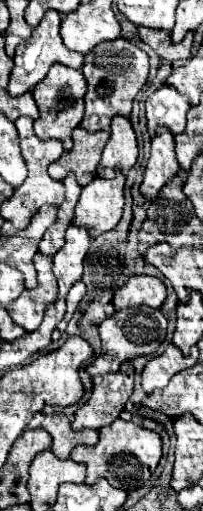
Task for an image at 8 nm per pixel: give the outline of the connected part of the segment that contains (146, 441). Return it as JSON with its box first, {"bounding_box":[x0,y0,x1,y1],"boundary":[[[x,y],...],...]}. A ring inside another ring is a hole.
{"bounding_box":[71,417,163,491],"boundary":[[[119,417],[117,421],[113,421],[111,425],[107,425],[99,431],[97,445],[75,447],[71,451],[71,459],[87,465],[87,479],[85,479],[87,485],[95,483],[99,477],[105,477],[113,487],[133,491],[133,489],[141,487],[155,471],[155,467],[161,459],[161,445],[163,445],[163,441],[155,431],[149,431],[133,421],[125,421]],[[113,455],[115,455],[115,459],[113,459]]]}

